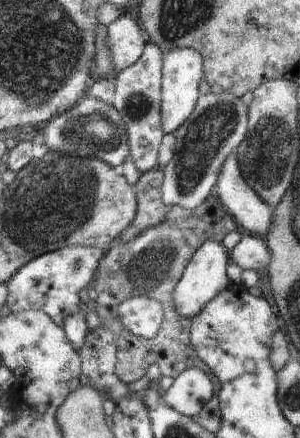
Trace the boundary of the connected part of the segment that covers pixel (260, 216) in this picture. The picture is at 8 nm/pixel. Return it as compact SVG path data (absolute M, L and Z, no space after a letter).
M236 150L228 155L227 162L218 173L215 194L238 227L258 236L268 233L268 229L272 228L274 210L244 181Z

